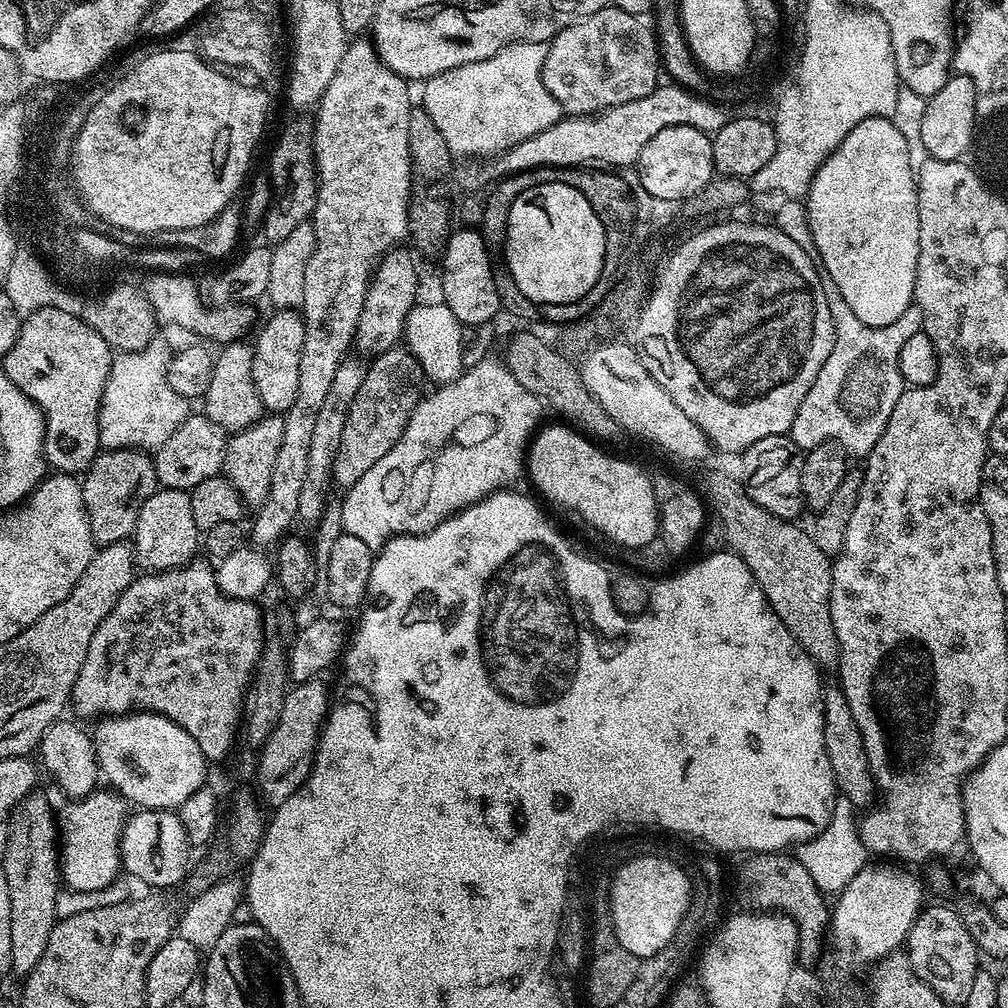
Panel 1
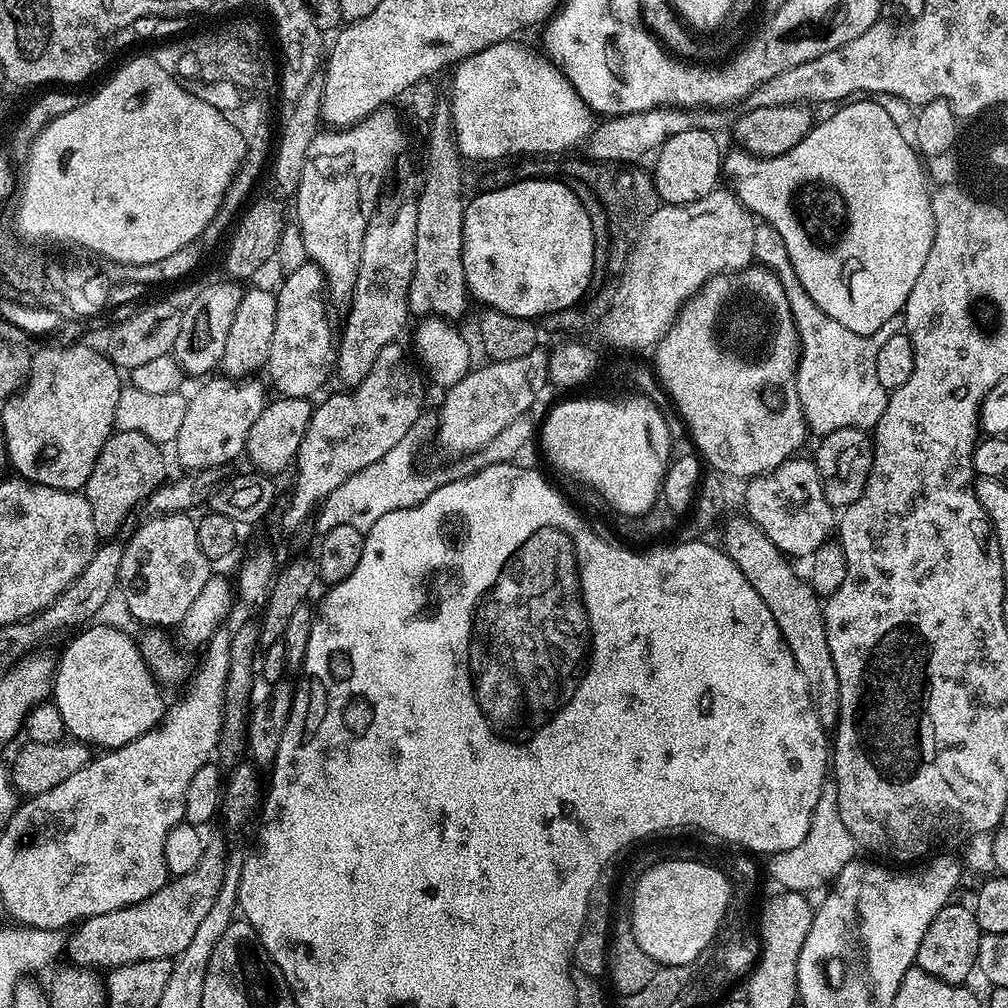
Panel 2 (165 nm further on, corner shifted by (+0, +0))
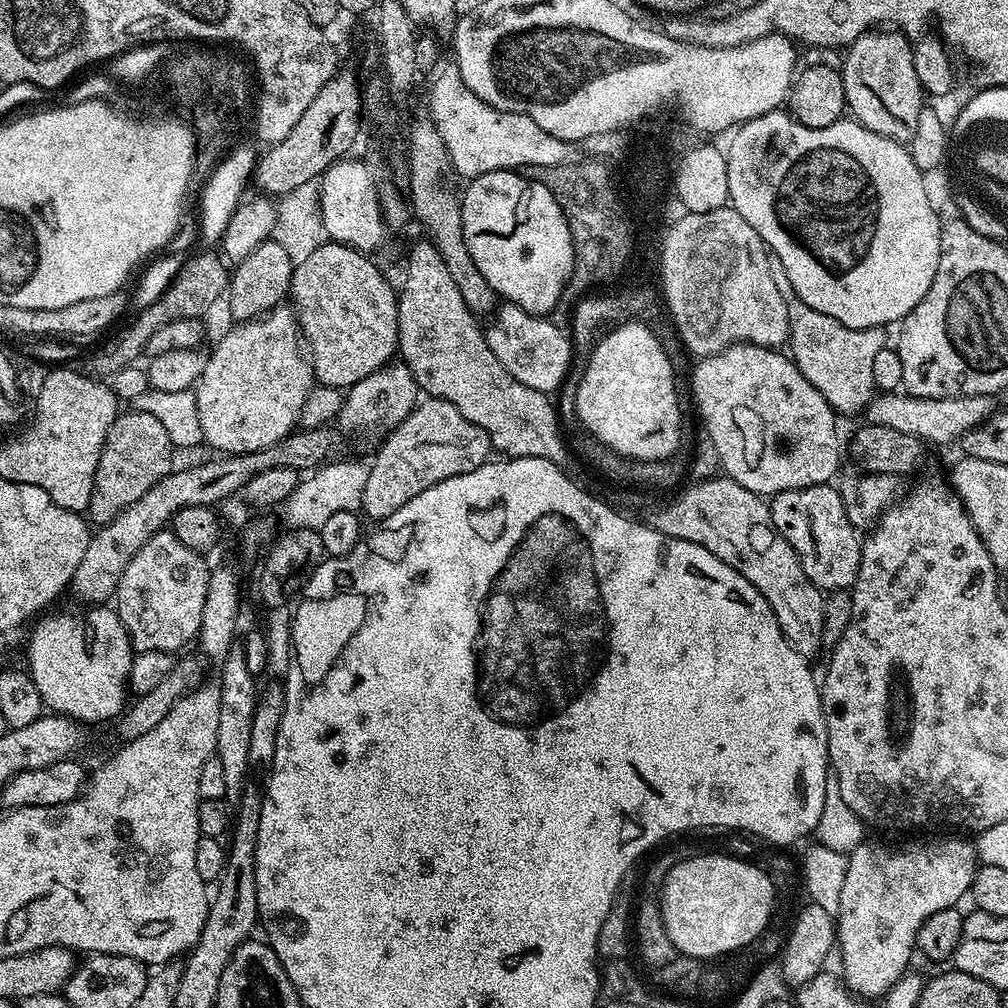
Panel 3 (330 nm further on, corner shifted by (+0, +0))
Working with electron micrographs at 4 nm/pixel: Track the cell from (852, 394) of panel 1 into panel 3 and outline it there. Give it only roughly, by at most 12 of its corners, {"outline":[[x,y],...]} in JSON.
{"outline":[[788,303],[790,359],[832,411],[874,399],[885,329]]}

